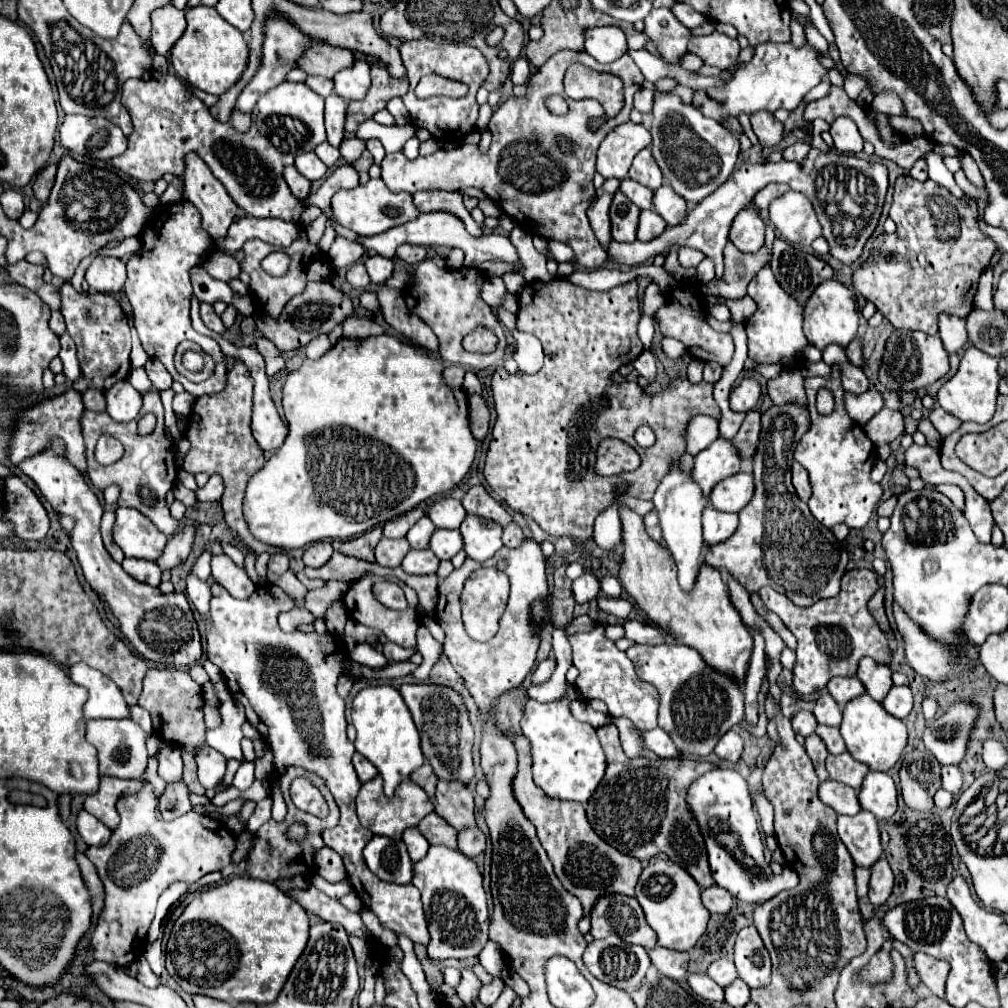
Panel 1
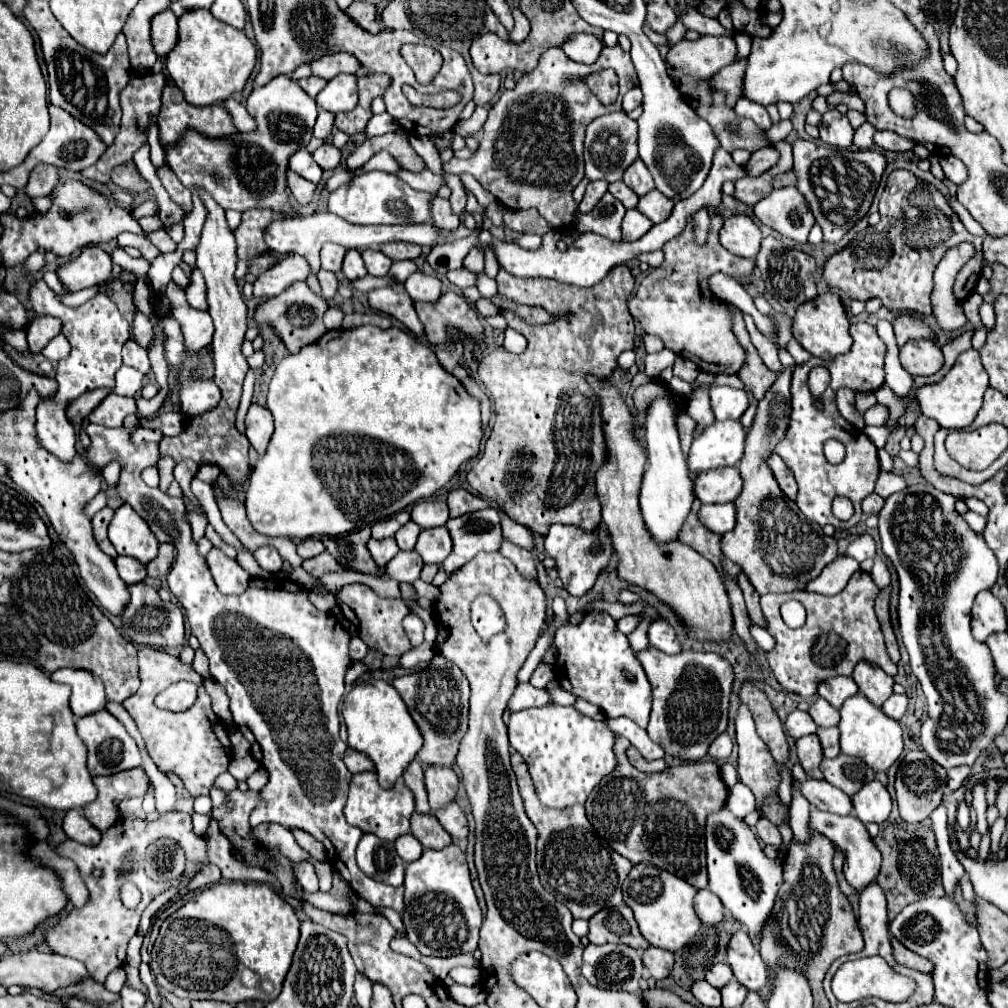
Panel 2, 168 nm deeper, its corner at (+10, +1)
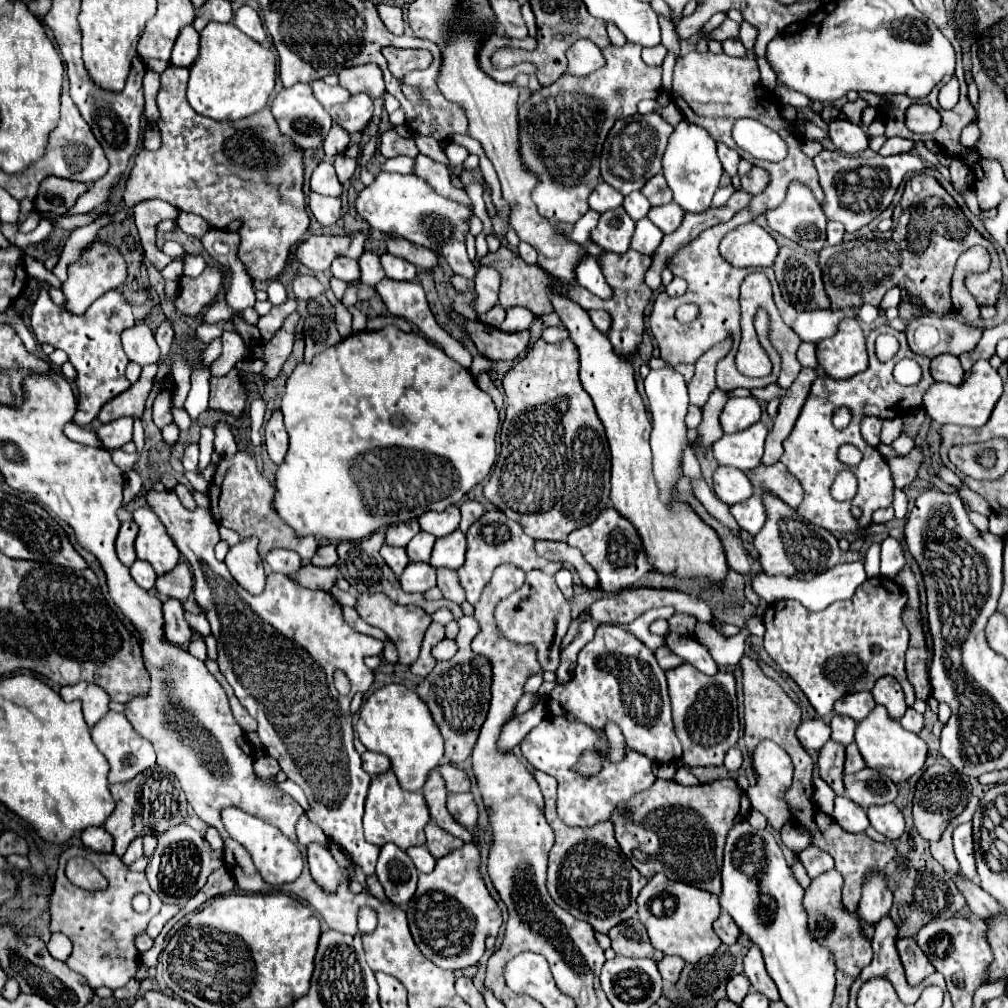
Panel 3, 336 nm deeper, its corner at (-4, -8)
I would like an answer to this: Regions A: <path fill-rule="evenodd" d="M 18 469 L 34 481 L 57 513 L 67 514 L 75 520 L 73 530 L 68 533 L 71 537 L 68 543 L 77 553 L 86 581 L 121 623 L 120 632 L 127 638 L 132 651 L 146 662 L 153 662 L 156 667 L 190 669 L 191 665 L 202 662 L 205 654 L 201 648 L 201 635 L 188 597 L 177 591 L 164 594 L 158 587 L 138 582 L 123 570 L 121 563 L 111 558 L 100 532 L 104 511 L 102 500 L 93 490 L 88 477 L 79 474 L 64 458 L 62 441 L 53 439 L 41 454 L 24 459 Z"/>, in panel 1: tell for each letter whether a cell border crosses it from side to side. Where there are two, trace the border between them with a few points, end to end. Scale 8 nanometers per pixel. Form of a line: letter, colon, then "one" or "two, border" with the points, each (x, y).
A: one

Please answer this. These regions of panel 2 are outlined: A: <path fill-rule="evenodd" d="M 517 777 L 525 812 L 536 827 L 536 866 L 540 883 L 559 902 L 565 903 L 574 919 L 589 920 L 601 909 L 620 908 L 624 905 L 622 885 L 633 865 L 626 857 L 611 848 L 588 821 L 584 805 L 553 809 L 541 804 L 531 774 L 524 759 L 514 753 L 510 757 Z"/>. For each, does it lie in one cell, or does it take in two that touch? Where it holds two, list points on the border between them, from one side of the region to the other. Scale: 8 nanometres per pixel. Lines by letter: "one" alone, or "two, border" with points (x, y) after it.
A: one

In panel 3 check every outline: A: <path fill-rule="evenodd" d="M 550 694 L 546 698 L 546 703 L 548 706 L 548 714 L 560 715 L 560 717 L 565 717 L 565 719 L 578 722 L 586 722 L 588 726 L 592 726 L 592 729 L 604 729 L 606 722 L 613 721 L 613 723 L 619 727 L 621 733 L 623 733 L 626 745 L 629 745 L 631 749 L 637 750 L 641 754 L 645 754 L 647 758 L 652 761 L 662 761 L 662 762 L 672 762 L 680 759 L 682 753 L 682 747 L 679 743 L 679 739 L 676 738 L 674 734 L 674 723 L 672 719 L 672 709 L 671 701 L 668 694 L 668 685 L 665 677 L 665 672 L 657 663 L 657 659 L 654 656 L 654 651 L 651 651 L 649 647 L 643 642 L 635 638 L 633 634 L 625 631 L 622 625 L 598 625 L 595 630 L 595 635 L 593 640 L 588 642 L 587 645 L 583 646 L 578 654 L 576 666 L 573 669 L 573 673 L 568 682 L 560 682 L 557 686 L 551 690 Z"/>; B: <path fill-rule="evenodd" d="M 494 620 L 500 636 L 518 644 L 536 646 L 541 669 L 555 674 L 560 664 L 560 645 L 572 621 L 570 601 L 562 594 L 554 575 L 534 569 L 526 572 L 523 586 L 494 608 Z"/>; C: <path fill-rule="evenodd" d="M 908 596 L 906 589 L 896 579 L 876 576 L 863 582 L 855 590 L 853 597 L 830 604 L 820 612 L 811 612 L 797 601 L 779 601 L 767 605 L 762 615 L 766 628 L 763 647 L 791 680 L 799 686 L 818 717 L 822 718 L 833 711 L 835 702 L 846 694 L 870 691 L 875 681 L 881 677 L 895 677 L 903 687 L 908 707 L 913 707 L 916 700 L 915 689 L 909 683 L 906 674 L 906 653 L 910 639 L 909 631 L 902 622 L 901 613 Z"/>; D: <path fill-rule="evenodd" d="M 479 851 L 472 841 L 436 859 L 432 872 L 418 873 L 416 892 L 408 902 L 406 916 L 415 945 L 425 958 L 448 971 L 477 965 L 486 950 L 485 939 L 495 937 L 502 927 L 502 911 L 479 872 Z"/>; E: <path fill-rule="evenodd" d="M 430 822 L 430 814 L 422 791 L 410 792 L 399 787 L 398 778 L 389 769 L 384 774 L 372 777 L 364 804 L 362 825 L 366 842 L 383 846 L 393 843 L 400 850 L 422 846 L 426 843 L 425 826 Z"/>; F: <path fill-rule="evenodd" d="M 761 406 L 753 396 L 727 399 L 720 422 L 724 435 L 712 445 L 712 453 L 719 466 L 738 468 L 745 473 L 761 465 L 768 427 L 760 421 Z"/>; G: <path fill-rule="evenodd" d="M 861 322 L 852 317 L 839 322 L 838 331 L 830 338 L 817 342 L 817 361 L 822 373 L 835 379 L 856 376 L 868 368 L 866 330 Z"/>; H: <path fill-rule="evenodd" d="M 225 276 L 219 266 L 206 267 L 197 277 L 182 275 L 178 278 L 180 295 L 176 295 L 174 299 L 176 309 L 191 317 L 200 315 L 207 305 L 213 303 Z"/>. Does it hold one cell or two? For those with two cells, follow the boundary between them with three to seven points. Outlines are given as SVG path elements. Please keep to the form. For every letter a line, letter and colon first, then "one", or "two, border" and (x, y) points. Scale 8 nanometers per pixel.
A: one
B: one
C: one
D: one
E: one
F: two, border (760, 421), (753, 423), (746, 429), (724, 433)
G: one
H: one

